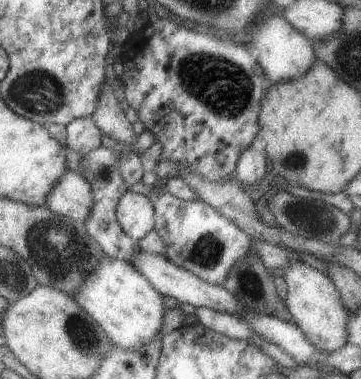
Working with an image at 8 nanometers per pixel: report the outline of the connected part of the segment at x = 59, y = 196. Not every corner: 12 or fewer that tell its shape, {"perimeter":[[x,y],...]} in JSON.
{"perimeter":[[66,170],[46,194],[45,207],[84,223],[91,187]]}

